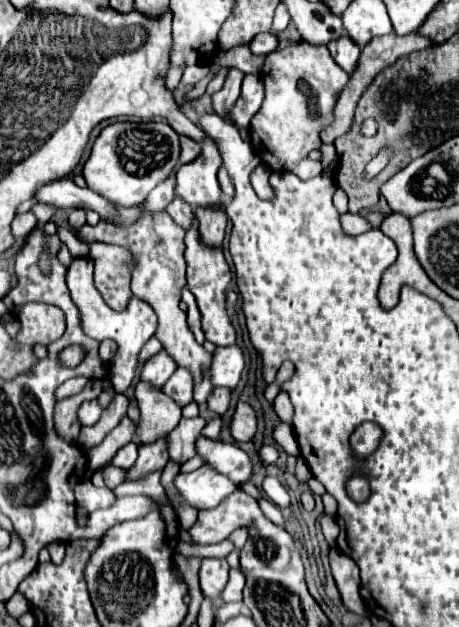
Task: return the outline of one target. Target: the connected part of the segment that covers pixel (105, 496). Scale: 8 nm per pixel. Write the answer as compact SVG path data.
M84 480L82 486L78 486L76 490L76 502L86 510L100 510L114 506L116 496L110 488L98 488L90 480Z

